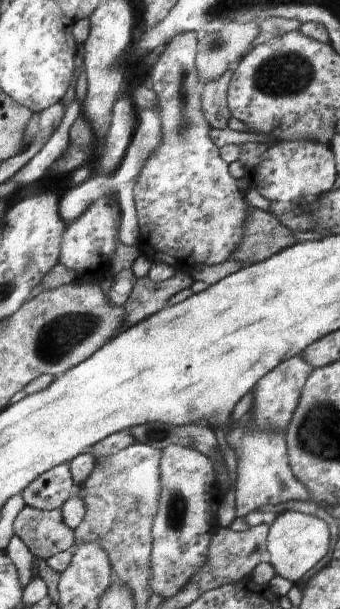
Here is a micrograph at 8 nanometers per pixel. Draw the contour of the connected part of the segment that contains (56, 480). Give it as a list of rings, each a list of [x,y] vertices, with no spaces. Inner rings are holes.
[[[65,462],[34,479],[22,493],[26,505],[40,510],[61,509],[76,487],[70,467],[70,462]]]

